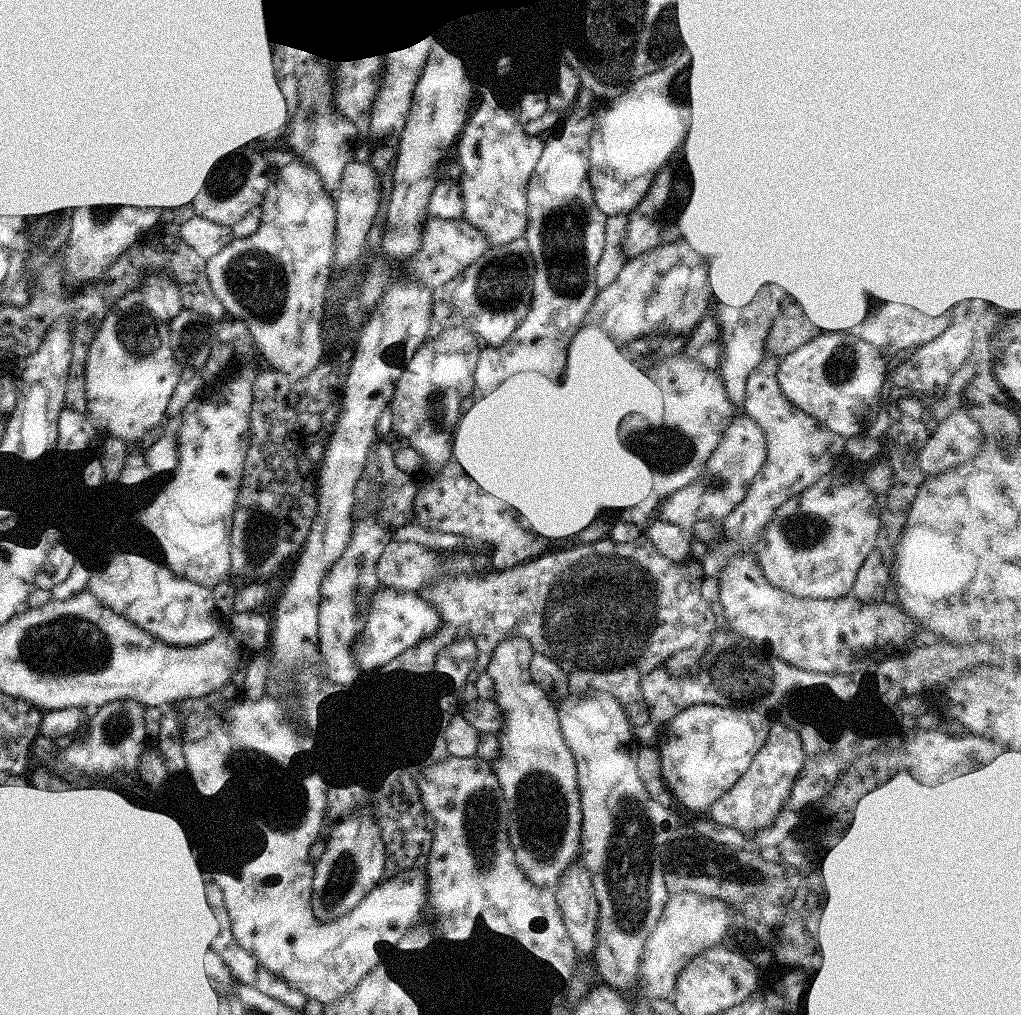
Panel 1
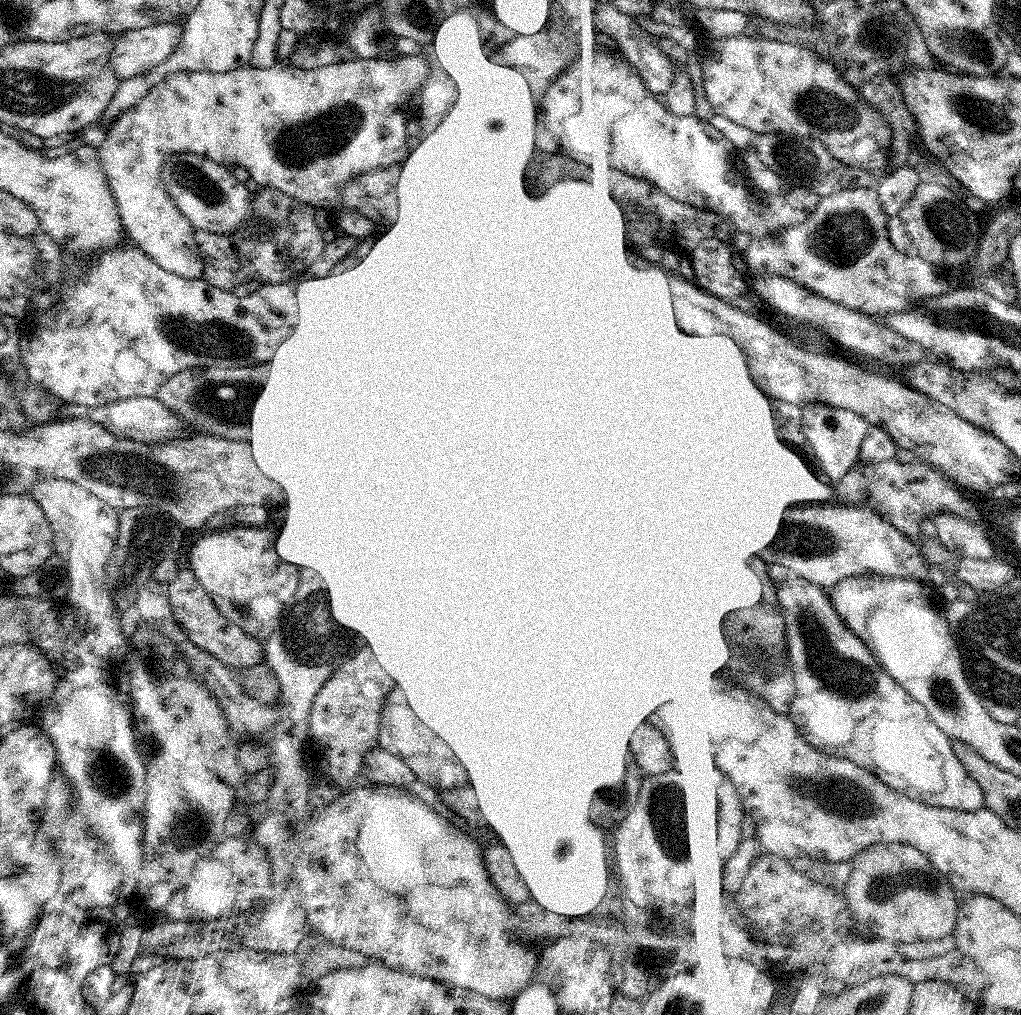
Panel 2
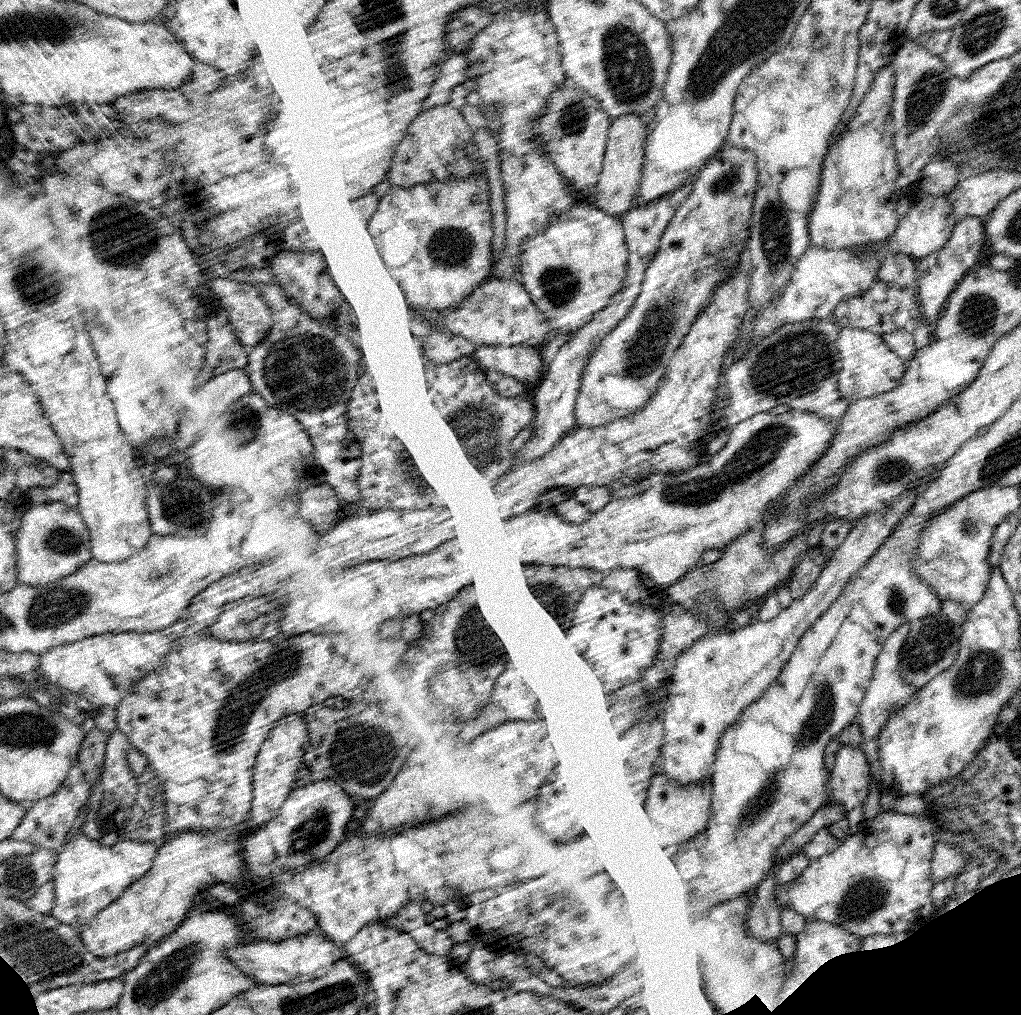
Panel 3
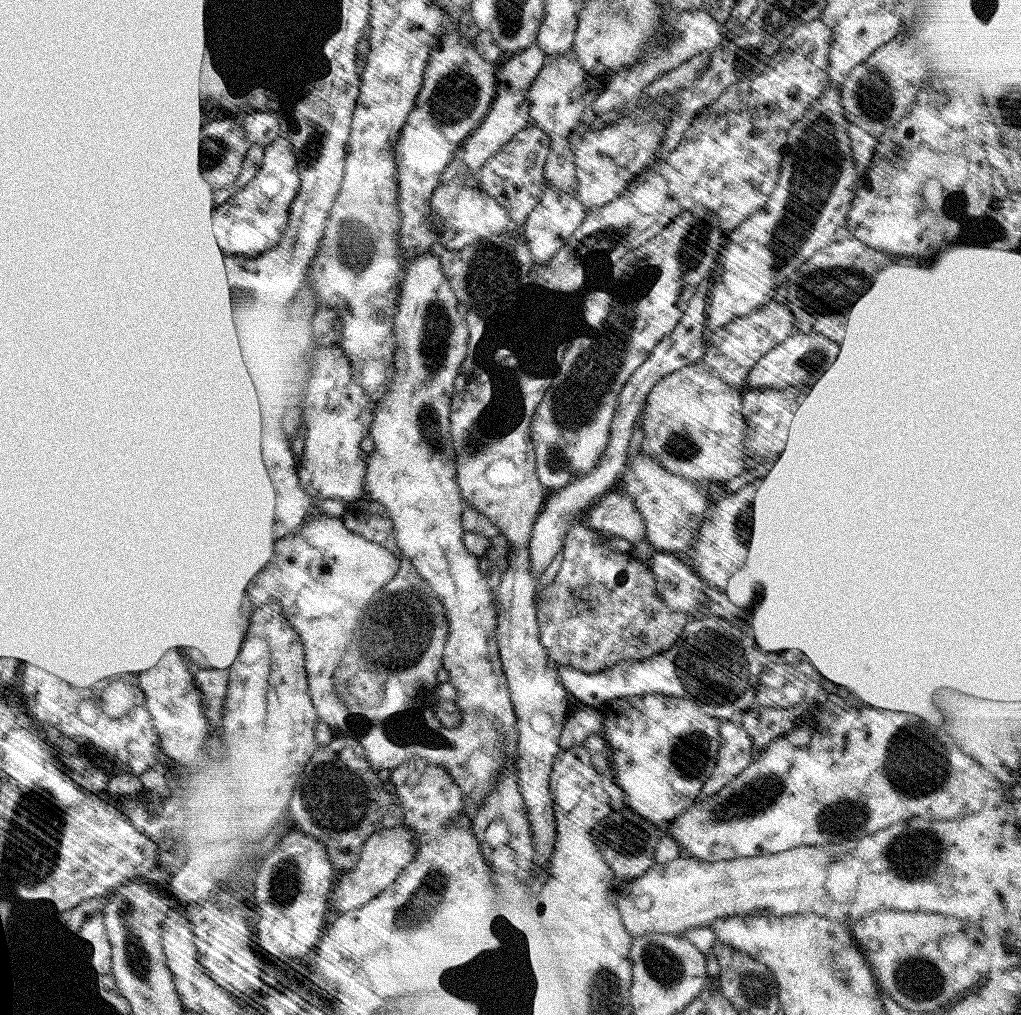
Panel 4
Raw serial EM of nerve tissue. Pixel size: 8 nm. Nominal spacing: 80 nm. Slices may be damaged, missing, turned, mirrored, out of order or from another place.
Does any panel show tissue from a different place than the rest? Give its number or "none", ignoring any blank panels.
none

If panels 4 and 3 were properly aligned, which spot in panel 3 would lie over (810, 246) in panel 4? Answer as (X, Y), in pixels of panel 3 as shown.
(681, 71)

